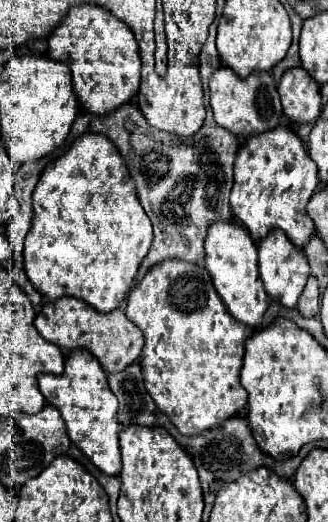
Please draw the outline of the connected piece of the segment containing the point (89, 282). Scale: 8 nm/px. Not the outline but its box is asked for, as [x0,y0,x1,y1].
[23,133,153,313]

